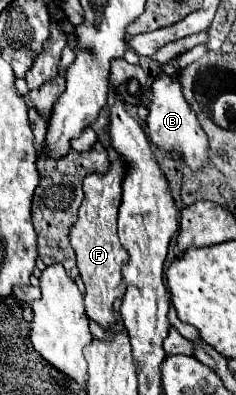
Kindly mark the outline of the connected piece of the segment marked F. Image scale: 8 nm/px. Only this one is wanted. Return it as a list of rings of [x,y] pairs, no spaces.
[[[120,159],[112,161],[110,169],[104,175],[88,175],[84,179],[84,203],[80,205],[80,215],[76,225],[70,231],[70,245],[76,251],[78,271],[86,285],[84,303],[86,315],[90,321],[98,323],[104,331],[112,331],[114,325],[114,301],[124,297],[122,265],[130,259],[128,251],[122,247],[116,229],[116,215],[120,207]]]

